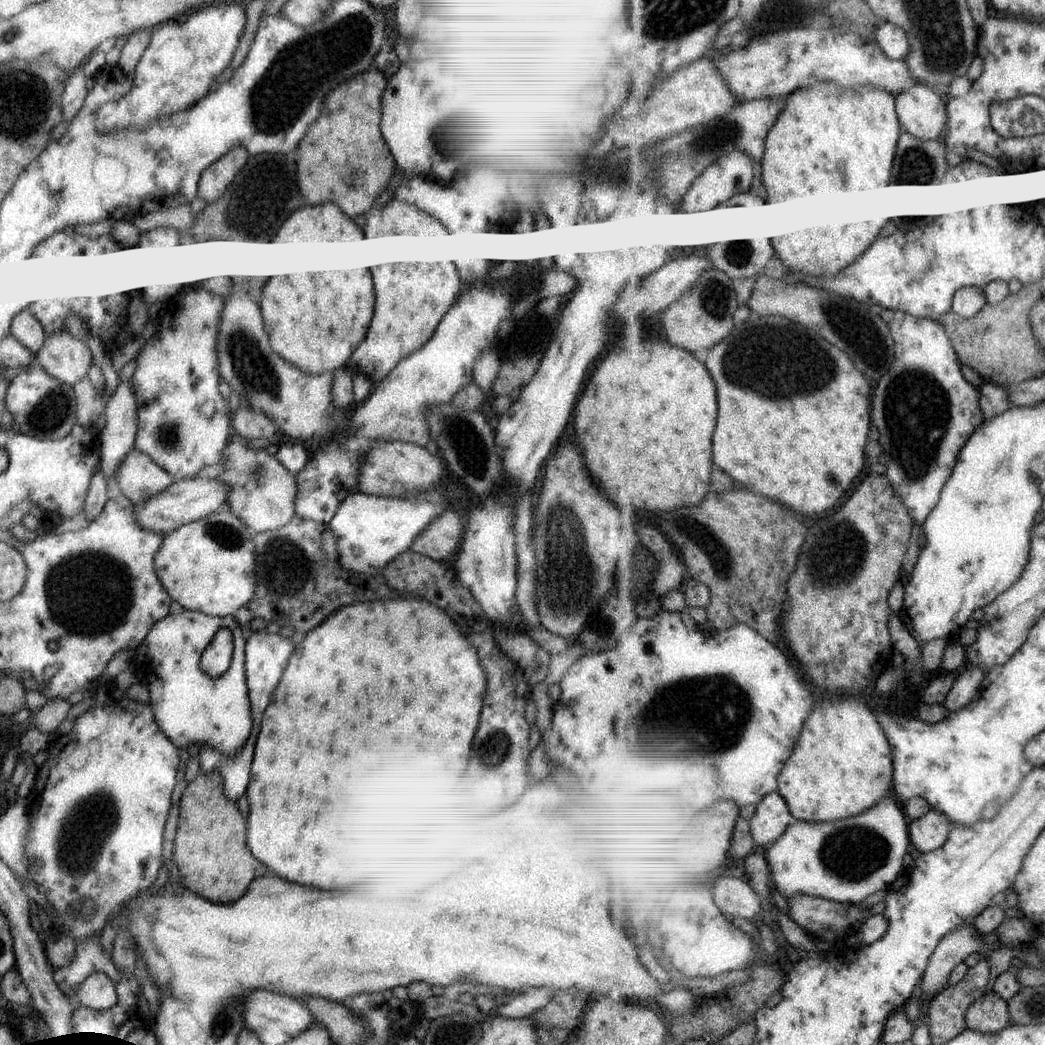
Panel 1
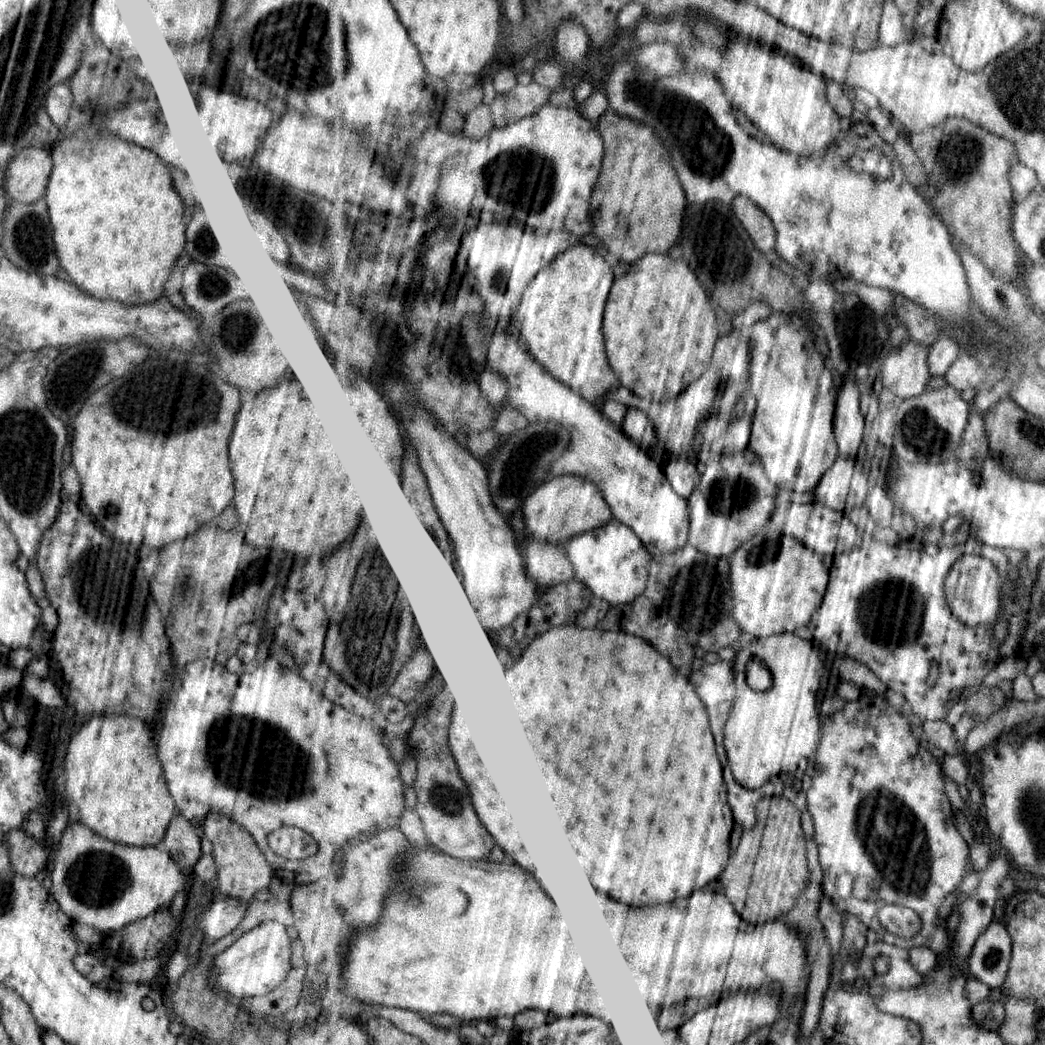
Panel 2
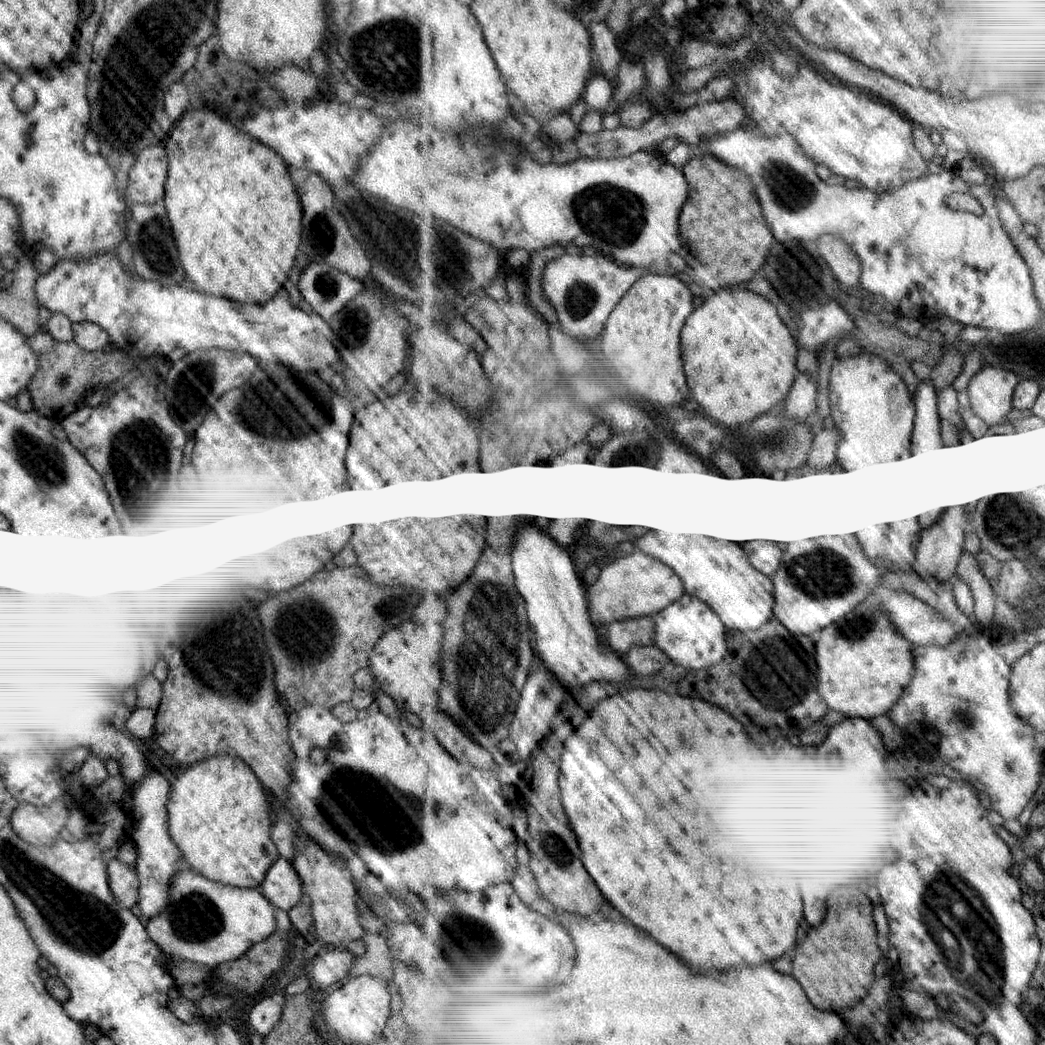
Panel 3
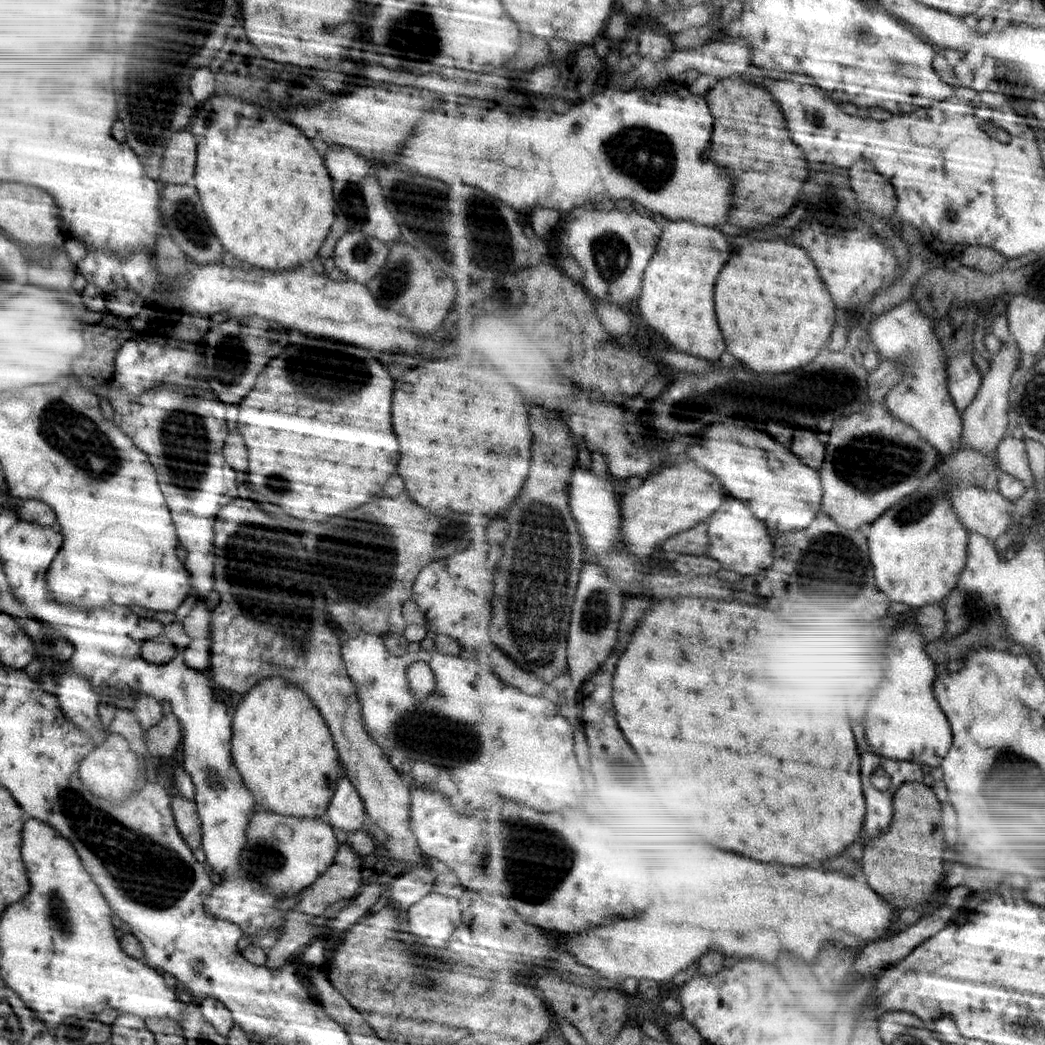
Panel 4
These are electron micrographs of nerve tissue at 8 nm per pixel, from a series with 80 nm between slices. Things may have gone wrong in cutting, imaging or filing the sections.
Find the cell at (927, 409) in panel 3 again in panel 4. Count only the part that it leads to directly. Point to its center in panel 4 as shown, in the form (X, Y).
(964, 381)

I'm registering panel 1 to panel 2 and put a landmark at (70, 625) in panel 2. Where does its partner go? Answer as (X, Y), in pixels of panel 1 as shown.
(879, 603)

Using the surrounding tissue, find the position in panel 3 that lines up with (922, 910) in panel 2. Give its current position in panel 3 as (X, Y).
(989, 1001)

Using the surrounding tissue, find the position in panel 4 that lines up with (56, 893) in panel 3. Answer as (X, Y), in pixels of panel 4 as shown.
(121, 846)

